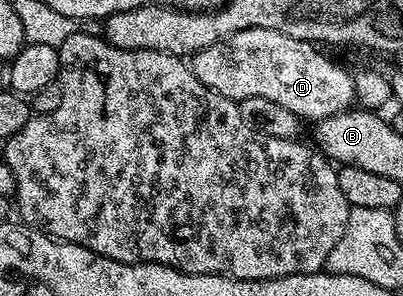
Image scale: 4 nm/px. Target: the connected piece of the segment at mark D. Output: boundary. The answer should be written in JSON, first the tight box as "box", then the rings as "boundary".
{"box":[190,29,356,122],"boundary":[[[244,29],[243,32],[237,32],[225,41],[216,42],[209,48],[197,51],[192,55],[190,66],[203,84],[233,101],[263,97],[291,110],[301,120],[309,118],[311,122],[318,122],[327,116],[352,109],[356,101],[352,73],[349,74],[319,50],[322,49],[314,43],[296,40],[274,29]]]}

